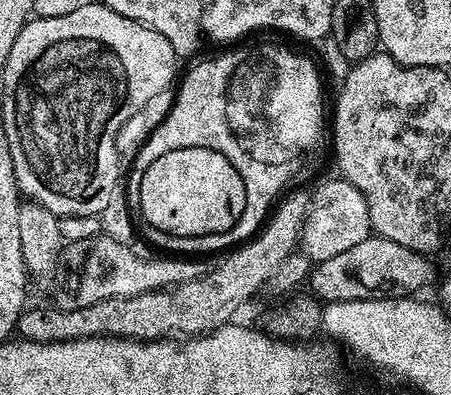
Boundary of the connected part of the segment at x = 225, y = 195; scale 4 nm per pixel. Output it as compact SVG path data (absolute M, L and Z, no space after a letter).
M206 147L167 152L143 172L139 187L140 216L149 229L173 236L202 237L227 231L243 212L244 185L231 163Z

